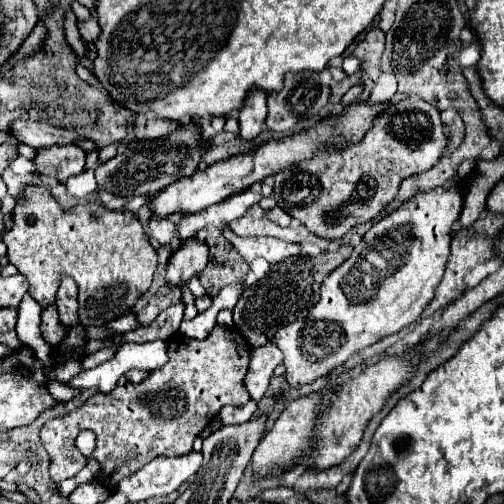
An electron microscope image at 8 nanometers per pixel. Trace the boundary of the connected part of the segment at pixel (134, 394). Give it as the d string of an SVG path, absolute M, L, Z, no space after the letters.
M216 324L204 340L188 338L184 334L174 334L168 340L168 356L170 356L168 364L152 370L144 382L134 384L122 376L112 394L108 394L108 396L94 394L76 412L62 416L62 418L48 420L44 424L44 428L40 432L40 440L52 458L52 464L50 464L52 480L62 482L66 478L72 478L88 464L88 458L84 454L80 454L80 450L76 448L76 438L78 438L78 432L82 432L82 430L92 430L96 434L96 448L92 452L92 460L102 464L98 482L102 486L106 486L108 490L114 490L116 482L120 478L140 470L144 464L148 464L156 456L182 456L182 454L190 452L194 438L200 436L200 432L218 416L218 412L224 406L228 406L228 404L244 406L250 400L246 382L244 382L248 364L250 364L250 354L252 354L252 348L244 340L244 336L240 336L240 332L236 328L228 328L222 324Z

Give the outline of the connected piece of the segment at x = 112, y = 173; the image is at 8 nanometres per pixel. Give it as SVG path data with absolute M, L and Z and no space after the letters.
M190 122L188 126L180 126L172 134L158 138L158 140L142 140L132 142L128 148L118 152L112 160L100 164L94 174L100 190L106 190L116 196L140 196L140 194L156 194L160 188L166 188L168 184L182 180L184 176L192 176L194 170L198 170L198 164L208 154L208 140L200 132L196 122Z

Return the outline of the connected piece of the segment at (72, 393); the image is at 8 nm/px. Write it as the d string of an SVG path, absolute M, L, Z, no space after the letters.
M57 380L48 384L48 390L52 394L52 397L59 401L68 401L83 391L83 389L69 387Z

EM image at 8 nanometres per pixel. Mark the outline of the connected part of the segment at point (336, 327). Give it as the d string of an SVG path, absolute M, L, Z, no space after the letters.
M476 170L464 178L454 178L452 182L434 190L420 190L410 200L392 210L388 216L374 222L374 226L364 234L362 242L354 246L352 256L322 282L322 298L306 316L306 320L298 320L276 332L274 342L284 354L284 366L290 386L298 388L322 376L328 376L356 350L372 346L380 338L390 336L420 318L422 310L434 298L434 290L444 276L444 268L450 258L452 226L460 218L466 184L474 174Z

